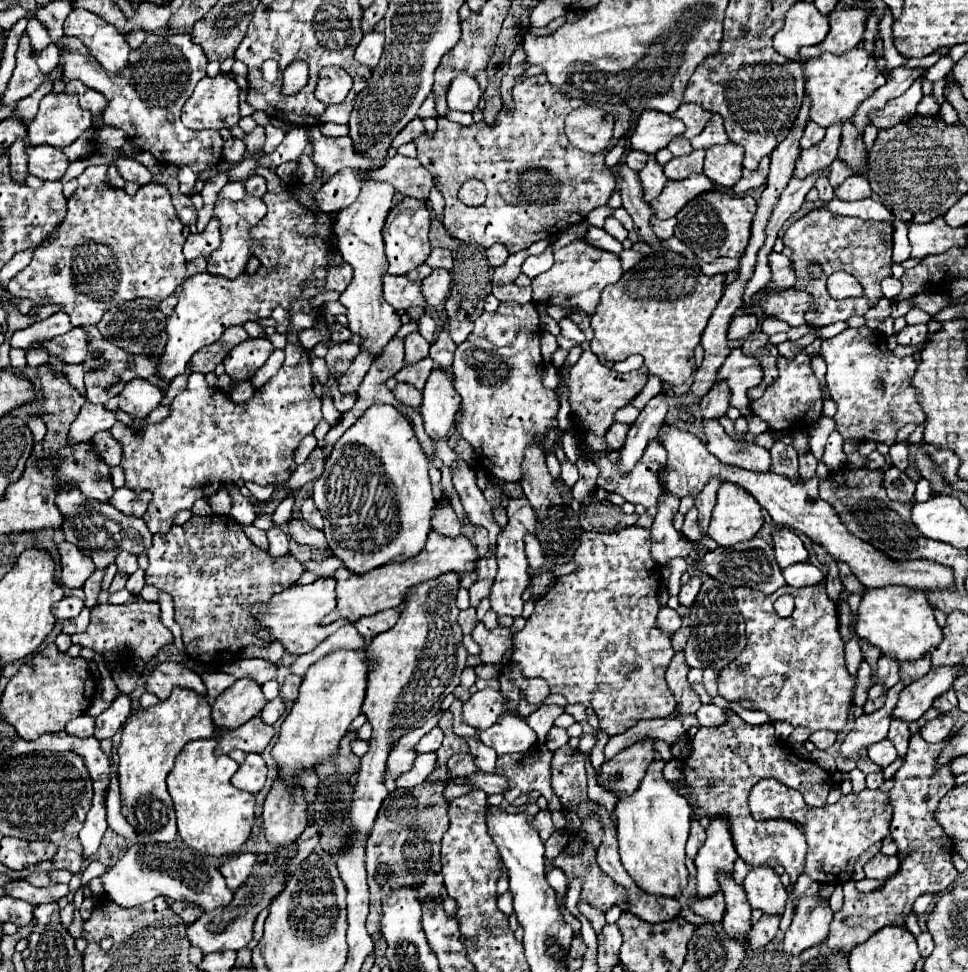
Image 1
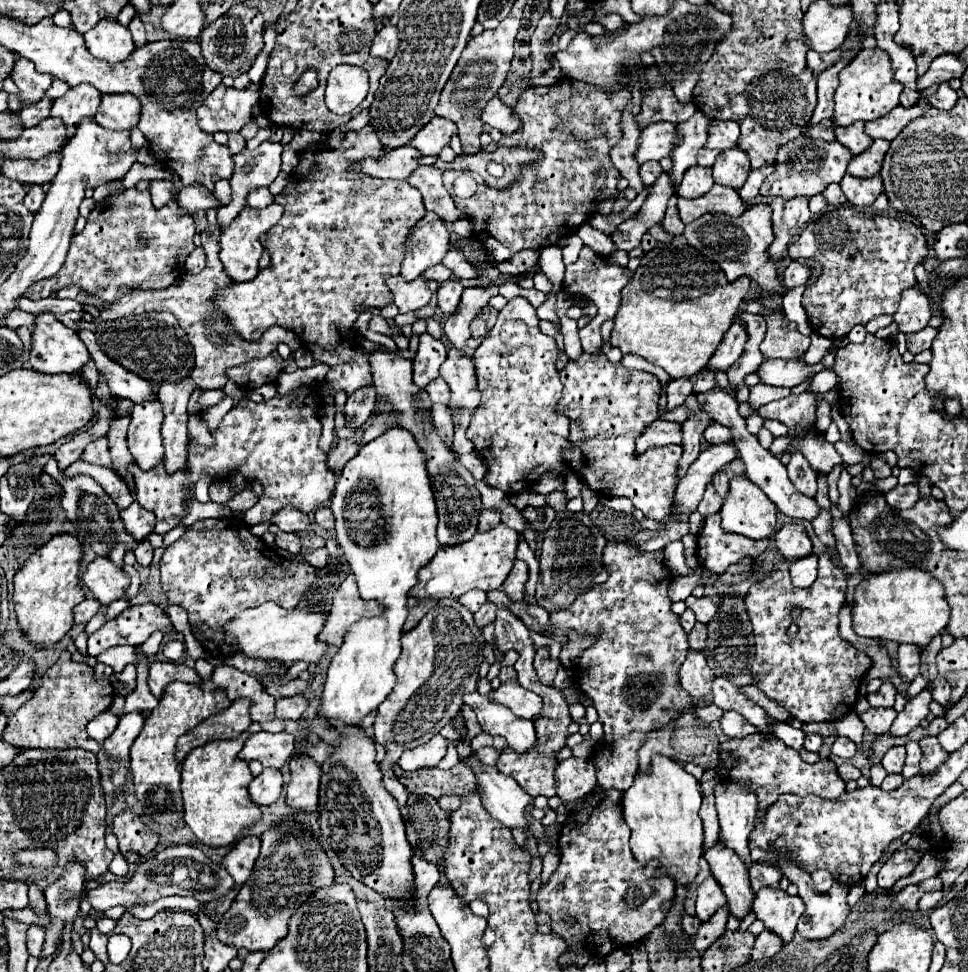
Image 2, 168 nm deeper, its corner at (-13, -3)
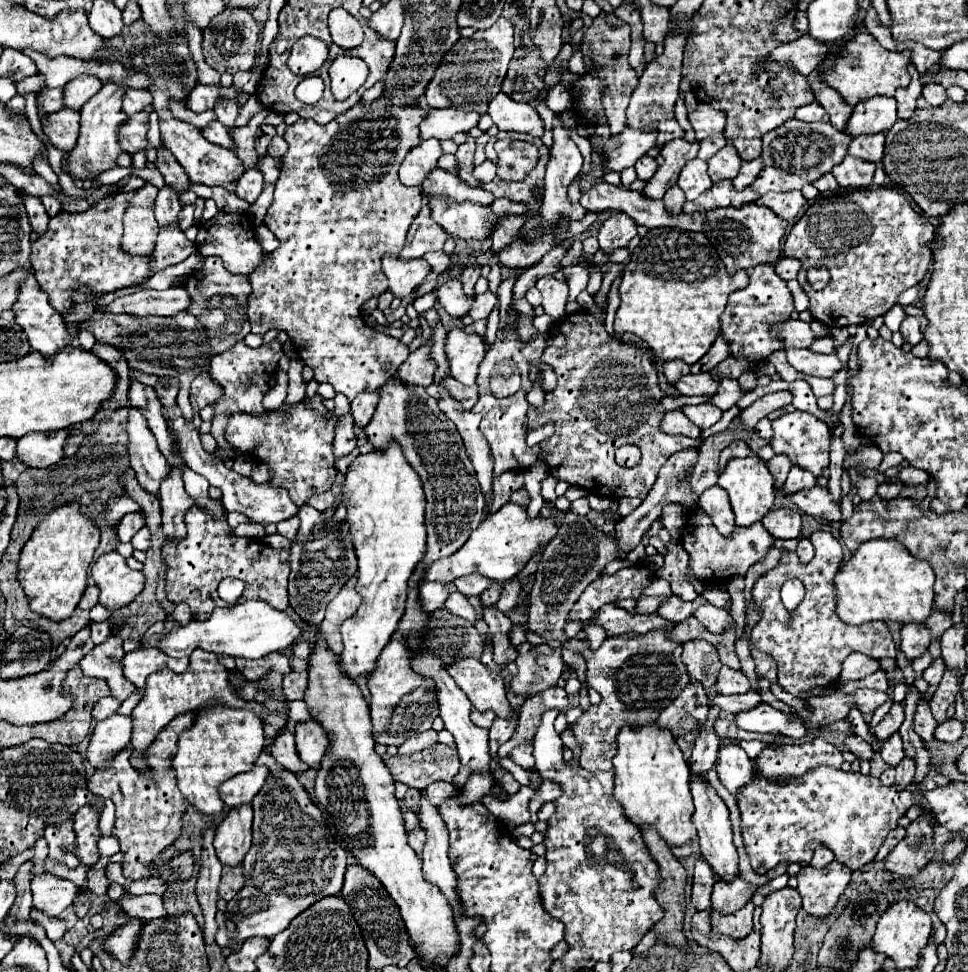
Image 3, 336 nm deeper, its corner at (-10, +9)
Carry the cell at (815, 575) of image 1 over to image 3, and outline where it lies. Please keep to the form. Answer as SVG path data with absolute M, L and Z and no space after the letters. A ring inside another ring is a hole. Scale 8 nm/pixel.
M800 538L798 548L796 548L796 554L798 554L800 562L804 562L804 564L812 560L812 556L814 556L814 546L810 544L810 540L808 540L808 538Z

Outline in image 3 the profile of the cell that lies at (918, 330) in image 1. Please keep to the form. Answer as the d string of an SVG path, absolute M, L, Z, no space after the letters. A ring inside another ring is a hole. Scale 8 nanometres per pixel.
M906 316L902 326L900 326L900 332L904 336L904 340L912 346L916 346L920 340L922 340L922 330L926 326L926 320L924 318L916 318L916 316Z

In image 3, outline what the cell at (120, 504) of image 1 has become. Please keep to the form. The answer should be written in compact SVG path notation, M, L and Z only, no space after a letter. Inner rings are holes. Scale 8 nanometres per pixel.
M136 512L136 514L126 514L126 516L120 520L118 528L116 528L120 542L130 542L132 536L134 536L142 526L144 526L144 514L138 514L138 512Z

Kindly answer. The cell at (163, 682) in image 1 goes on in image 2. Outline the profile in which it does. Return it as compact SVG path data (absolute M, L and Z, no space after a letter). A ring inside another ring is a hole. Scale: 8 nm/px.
M153 662L151 668L149 668L149 678L147 678L147 684L151 688L151 692L161 698L165 688L175 682L175 680L181 680L181 682L191 682L191 684L201 684L201 678L199 674L185 666L185 664L177 664L177 662Z

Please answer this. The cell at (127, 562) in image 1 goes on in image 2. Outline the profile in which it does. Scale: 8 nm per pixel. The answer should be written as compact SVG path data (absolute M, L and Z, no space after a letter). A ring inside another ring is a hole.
M145 540L145 542L141 542L141 544L133 550L133 554L137 556L137 562L139 562L141 566L149 566L149 564L151 564L151 558L153 558L153 546Z

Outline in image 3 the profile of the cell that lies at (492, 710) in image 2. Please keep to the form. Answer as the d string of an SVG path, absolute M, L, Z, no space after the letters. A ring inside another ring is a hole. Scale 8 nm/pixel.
M474 658L466 660L454 660L446 666L448 674L456 680L456 684L462 688L462 692L468 696L472 706L480 712L494 710L500 718L510 718L512 708L506 700L506 688L504 680L492 680L488 668Z

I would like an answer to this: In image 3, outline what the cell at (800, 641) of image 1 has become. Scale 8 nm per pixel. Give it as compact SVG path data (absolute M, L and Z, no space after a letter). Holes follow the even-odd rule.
M818 530L810 536L810 542L814 544L814 558L808 564L800 564L800 560L796 560L796 552L782 552L782 558L778 562L778 566L770 572L766 572L764 576L760 576L752 588L752 596L754 602L762 606L762 620L754 626L752 630L752 644L770 654L774 658L774 662L778 664L778 684L794 694L794 696L810 696L812 688L826 688L826 686L834 686L840 678L840 668L842 662L848 654L852 652L862 652L870 658L896 658L896 646L892 642L892 634L888 630L888 626L884 622L876 622L876 624L862 624L862 626L848 626L844 624L838 616L836 616L836 594L834 594L834 576L842 566L842 546L840 542L824 530ZM788 578L798 578L802 580L802 584L806 586L806 598L800 602L800 606L792 612L788 612L780 600L780 588Z

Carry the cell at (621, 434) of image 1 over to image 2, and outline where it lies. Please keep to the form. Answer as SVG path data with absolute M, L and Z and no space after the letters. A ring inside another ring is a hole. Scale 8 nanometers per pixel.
M655 420L637 436L635 444L637 444L637 454L653 446L681 444L681 424L667 422L667 420Z

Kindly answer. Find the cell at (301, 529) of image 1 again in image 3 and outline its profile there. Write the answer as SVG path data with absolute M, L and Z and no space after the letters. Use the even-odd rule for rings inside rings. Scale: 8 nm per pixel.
M160 378L160 386L156 386L156 394L158 394L160 402L162 402L162 416L164 416L166 424L168 424L170 434L176 436L176 448L180 450L180 456L184 458L186 466L190 466L194 472L202 474L202 476L210 482L210 486L216 486L216 488L222 490L222 494L224 494L224 496L222 496L224 508L226 508L228 512L240 512L240 514L244 514L250 522L262 524L262 526L272 524L272 522L278 524L280 520L288 520L288 518L296 516L298 508L296 508L296 504L290 500L290 496L288 496L288 492L286 492L284 488L276 488L276 486L272 486L272 484L268 484L268 482L256 484L256 482L252 482L250 478L244 478L244 476L240 476L238 472L228 470L220 458L210 456L210 454L202 448L198 430L194 428L192 422L188 422L188 420L182 416L182 410L180 410L178 404L176 404L178 390L180 390L180 382Z

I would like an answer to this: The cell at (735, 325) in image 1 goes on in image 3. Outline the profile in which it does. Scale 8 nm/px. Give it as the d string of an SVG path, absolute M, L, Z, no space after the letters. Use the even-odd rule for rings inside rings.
M718 336L716 342L712 344L712 348L704 354L704 360L698 360L696 364L690 366L692 374L700 374L700 372L710 372L714 366L718 366L722 360L728 358L728 342Z

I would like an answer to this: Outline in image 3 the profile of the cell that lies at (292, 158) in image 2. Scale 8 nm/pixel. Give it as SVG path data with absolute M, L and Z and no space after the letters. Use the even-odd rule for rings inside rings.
M274 136L272 142L268 144L268 156L276 156L276 158L282 158L288 150L288 144L284 142L282 136Z

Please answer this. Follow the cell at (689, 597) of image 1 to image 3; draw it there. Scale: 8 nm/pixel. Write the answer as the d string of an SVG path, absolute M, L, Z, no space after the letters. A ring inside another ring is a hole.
M704 602L702 606L698 606L698 610L696 610L694 616L696 616L696 618L702 622L702 626L708 628L708 632L712 632L712 634L722 634L728 626L734 624L730 612L724 612L722 608L716 608L716 606L708 604L708 602Z

